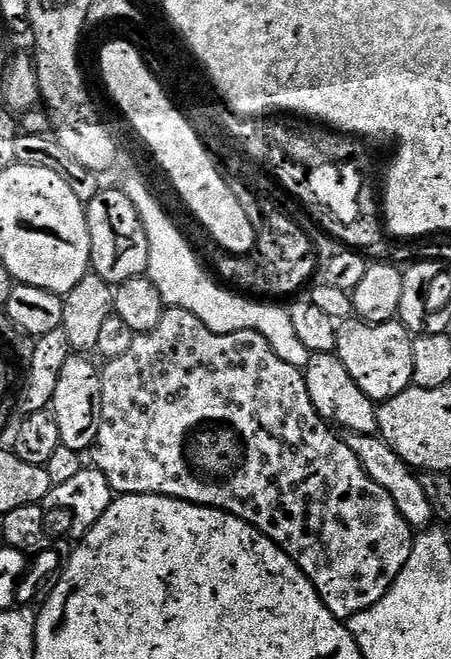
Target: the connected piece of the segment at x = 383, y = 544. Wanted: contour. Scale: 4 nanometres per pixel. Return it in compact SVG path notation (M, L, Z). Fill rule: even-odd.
M169 307L165 311L163 319L160 320L158 326L154 330L145 332L143 334L136 334L131 337L132 345L129 346L125 352L120 352L108 365L104 368L104 389L98 392L98 430L96 436L96 443L94 445L94 453L96 452L95 467L106 476L109 486L112 488L113 493L126 494L126 495L162 495L168 496L170 499L189 500L194 504L203 504L210 507L219 508L223 511L230 512L234 516L240 516L247 524L253 524L259 531L262 531L274 543L279 544L289 556L296 561L298 567L312 580L313 585L320 592L321 598L324 600L330 611L335 612L341 618L351 618L357 612L366 610L370 606L374 606L385 596L392 588L393 582L398 578L402 569L406 566L407 560L412 555L413 541L408 538L409 529L406 527L405 518L402 513L396 509L391 508L385 495L378 493L378 487L371 479L370 476L360 476L362 468L356 468L356 463L360 461L359 457L352 460L352 456L296 456L296 448L312 448L312 444L304 444L304 440L312 440L312 436L308 436L308 432L312 432L312 428L316 428L316 422L320 416L314 420L304 420L304 416L300 416L300 420L296 420L296 403L308 395L307 382L305 377L299 371L273 351L273 348L268 343L268 339L260 335L256 331L240 332L240 333L215 333L205 326L195 314L187 312L180 308Z

